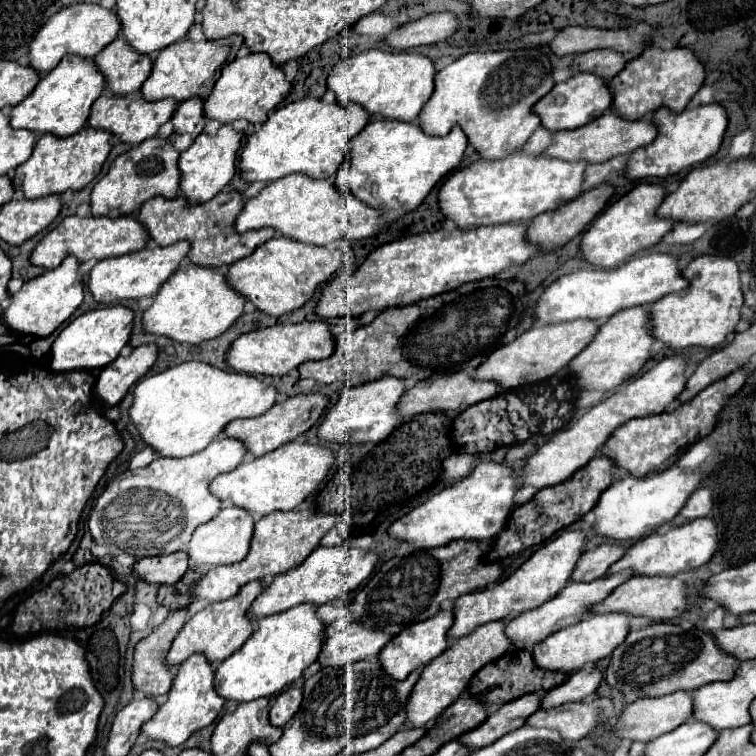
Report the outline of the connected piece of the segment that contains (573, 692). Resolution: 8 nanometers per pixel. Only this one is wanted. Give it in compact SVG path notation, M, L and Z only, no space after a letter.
M585 667L575 671L563 685L553 687L553 691L547 691L541 703L541 709L549 709L549 707L557 707L561 703L569 703L569 701L581 701L587 699L589 695L593 695L599 687L603 679L603 669L599 667Z

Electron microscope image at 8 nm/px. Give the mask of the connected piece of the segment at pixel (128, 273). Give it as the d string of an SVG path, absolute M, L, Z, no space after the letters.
M179 241L169 247L149 245L141 251L121 255L117 259L103 259L91 269L87 285L99 303L115 303L115 301L123 301L123 299L149 297L149 295L157 293L157 285L161 285L161 281L165 281L165 277L173 275L173 269L177 269L177 265L181 265L181 261L185 259L185 253L189 253L189 243Z

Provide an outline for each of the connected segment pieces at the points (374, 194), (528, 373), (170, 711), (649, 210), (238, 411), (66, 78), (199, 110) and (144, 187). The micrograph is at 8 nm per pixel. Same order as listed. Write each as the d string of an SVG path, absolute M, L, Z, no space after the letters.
M377 117L349 143L351 159L337 173L337 187L343 193L349 193L375 209L399 209L399 207L415 209L447 173L459 167L465 149L467 149L467 135L459 125L453 127L451 133L443 137L433 137L423 133L423 129L419 129L417 123L401 123L395 119Z
M575 319L569 323L563 321L563 323L553 323L553 325L535 325L523 335L519 335L513 343L495 349L487 357L487 361L477 367L475 379L493 379L503 389L541 381L545 377L555 375L571 359L575 359L595 339L597 331L599 331L599 323L593 319Z
M203 653L189 657L187 661L183 661L177 669L177 675L173 679L173 687L167 695L167 701L163 705L159 705L159 711L153 715L151 721L147 721L141 731L145 735L149 735L151 739L161 739L167 745L181 745L183 741L189 739L191 733L211 725L217 715L223 709L225 699L217 697L217 691L213 689L213 665L207 661L207 657Z
M647 181L637 183L627 195L611 203L595 217L595 221L581 239L583 257L593 265L599 265L603 269L613 269L623 261L627 261L629 257L633 257L637 251L657 245L675 225L673 219L657 215L657 209L665 199L665 195L667 191L659 183L647 183Z
M185 361L179 365L173 365L161 373L143 377L135 391L135 403L129 409L131 423L139 429L143 441L157 449L159 457L187 457L193 453L199 453L207 445L215 441L219 433L223 433L225 425L229 425L233 419L241 417L259 417L267 413L273 403L277 403L277 387L271 383L265 383L253 375L237 373L237 371L223 371L219 367L213 367L205 361Z
M65 55L61 63L37 83L33 93L13 107L11 127L29 129L35 133L55 133L59 137L73 135L87 125L91 105L101 97L103 91L105 85L101 85L101 73L93 69L93 59Z
M193 97L193 99L187 99L187 101L179 103L177 113L171 117L177 133L191 133L193 137L201 135L201 131L205 127L203 103L205 101L201 97Z
M151 137L145 139L143 143L135 145L133 149L125 151L119 155L113 165L109 167L107 175L93 187L91 193L91 213L95 217L119 217L121 213L125 215L135 215L135 211L143 205L143 201L149 201L157 195L163 197L177 197L179 195L179 183L181 183L181 171L179 171L179 151L173 147L169 139L161 137Z

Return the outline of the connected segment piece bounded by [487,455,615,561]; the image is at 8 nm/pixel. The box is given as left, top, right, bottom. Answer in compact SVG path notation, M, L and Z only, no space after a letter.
M595 455L583 469L579 469L567 481L553 485L553 487L545 487L529 503L515 507L513 515L507 521L507 527L497 537L495 545L491 547L493 551L489 553L487 559L497 561L497 559L503 559L515 551L523 551L527 547L545 543L555 533L559 533L561 529L565 529L571 523L575 523L577 519L581 519L585 513L589 513L597 505L599 495L613 483L613 469L615 469L615 463L611 457Z

